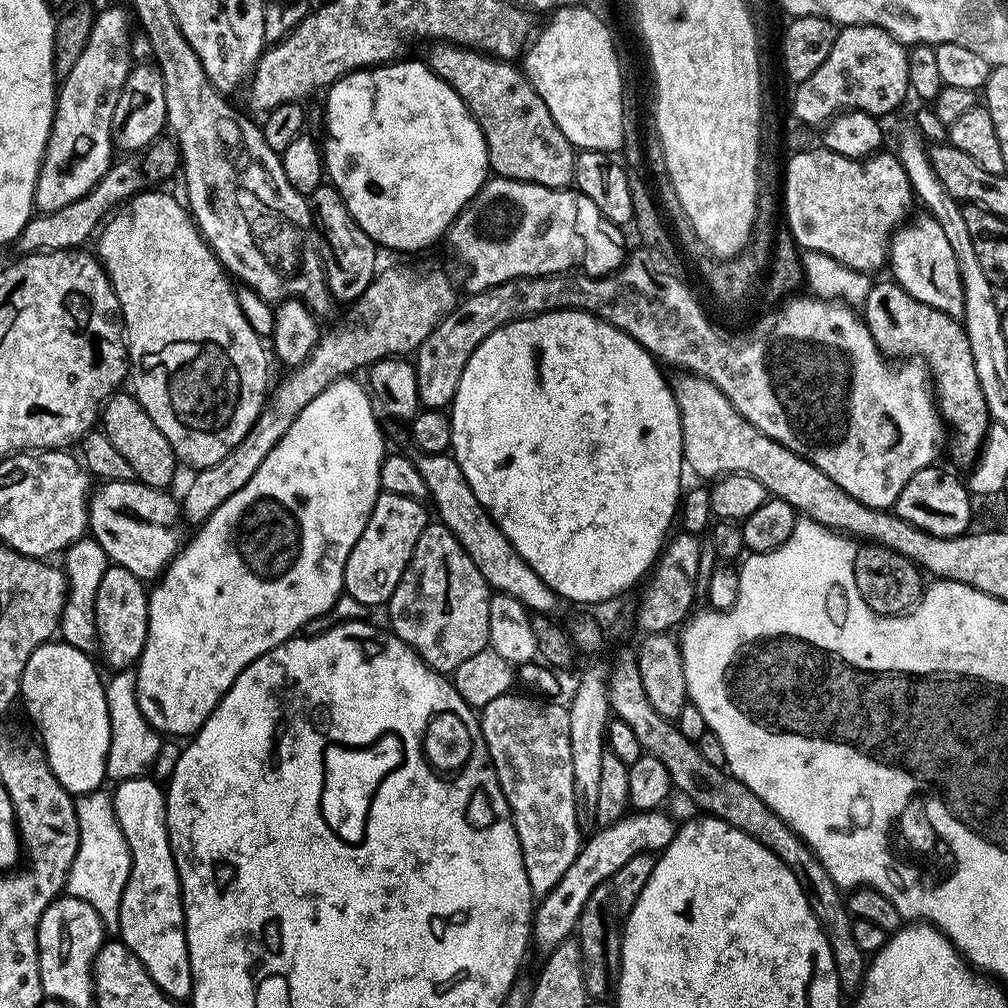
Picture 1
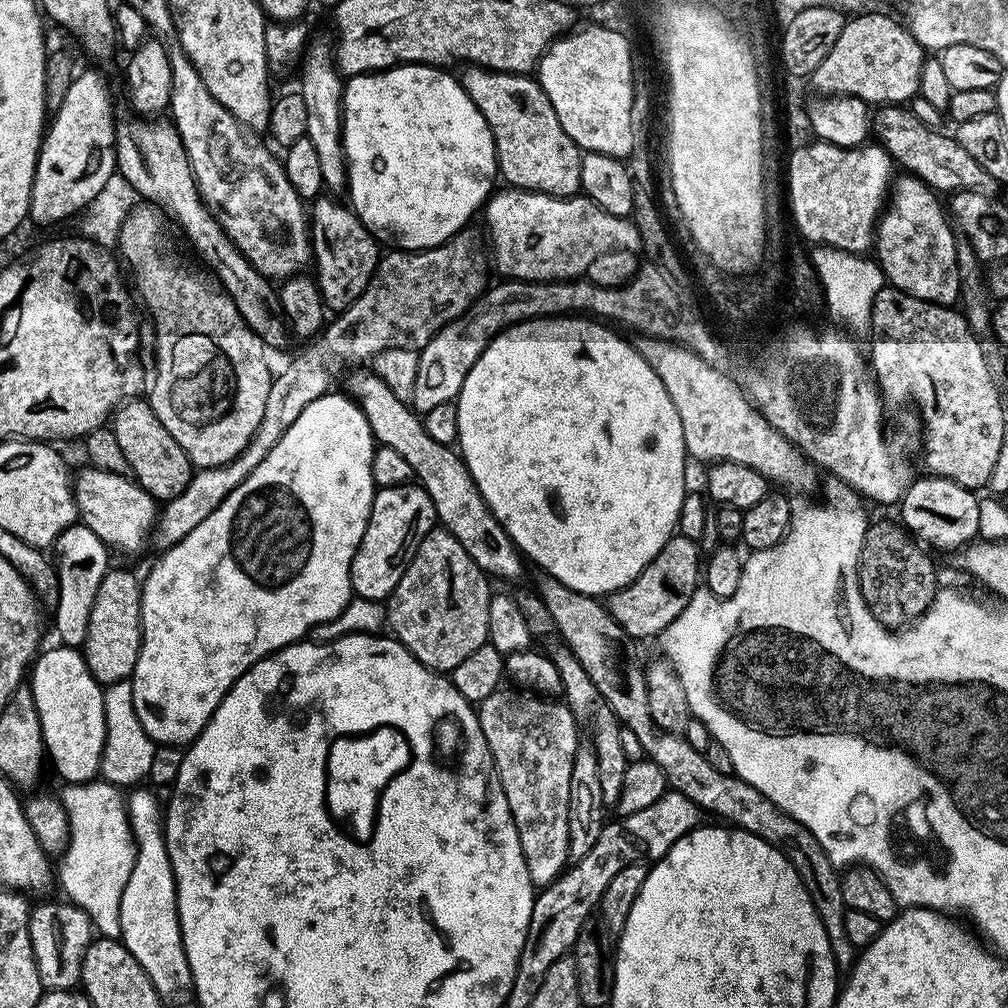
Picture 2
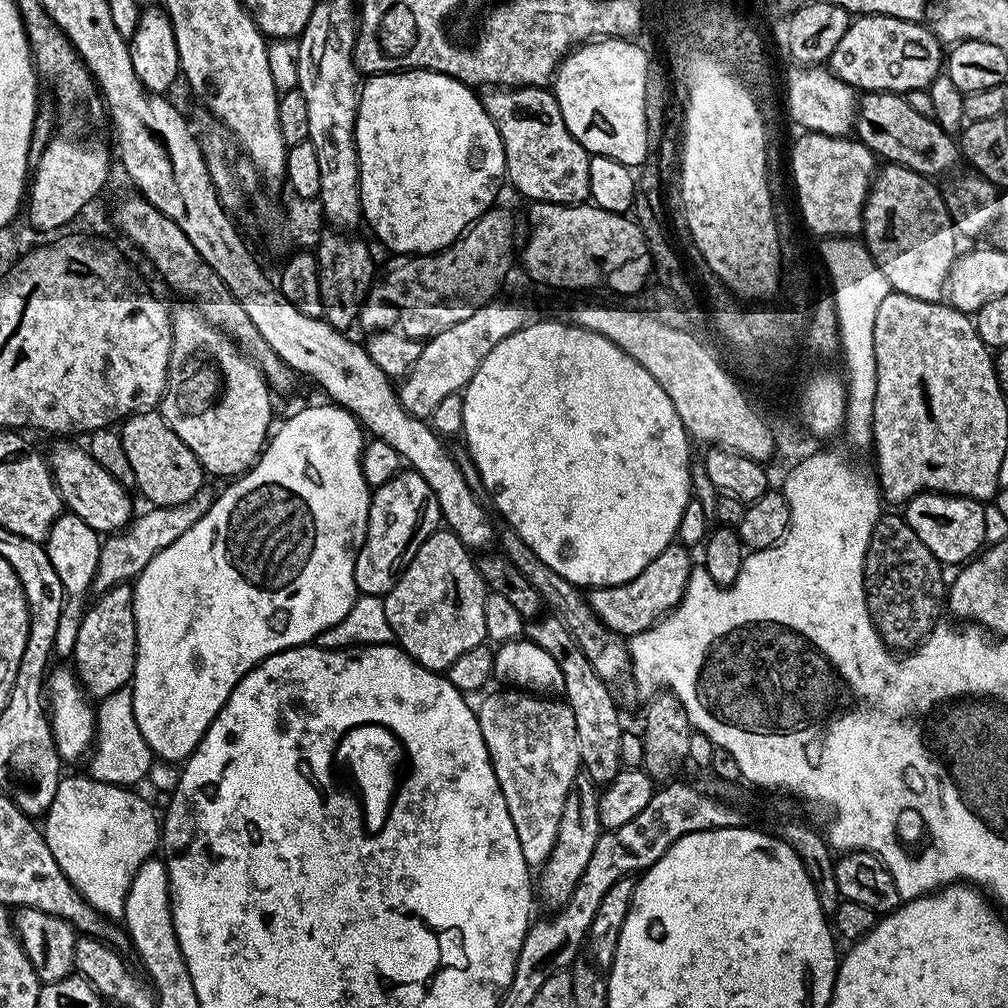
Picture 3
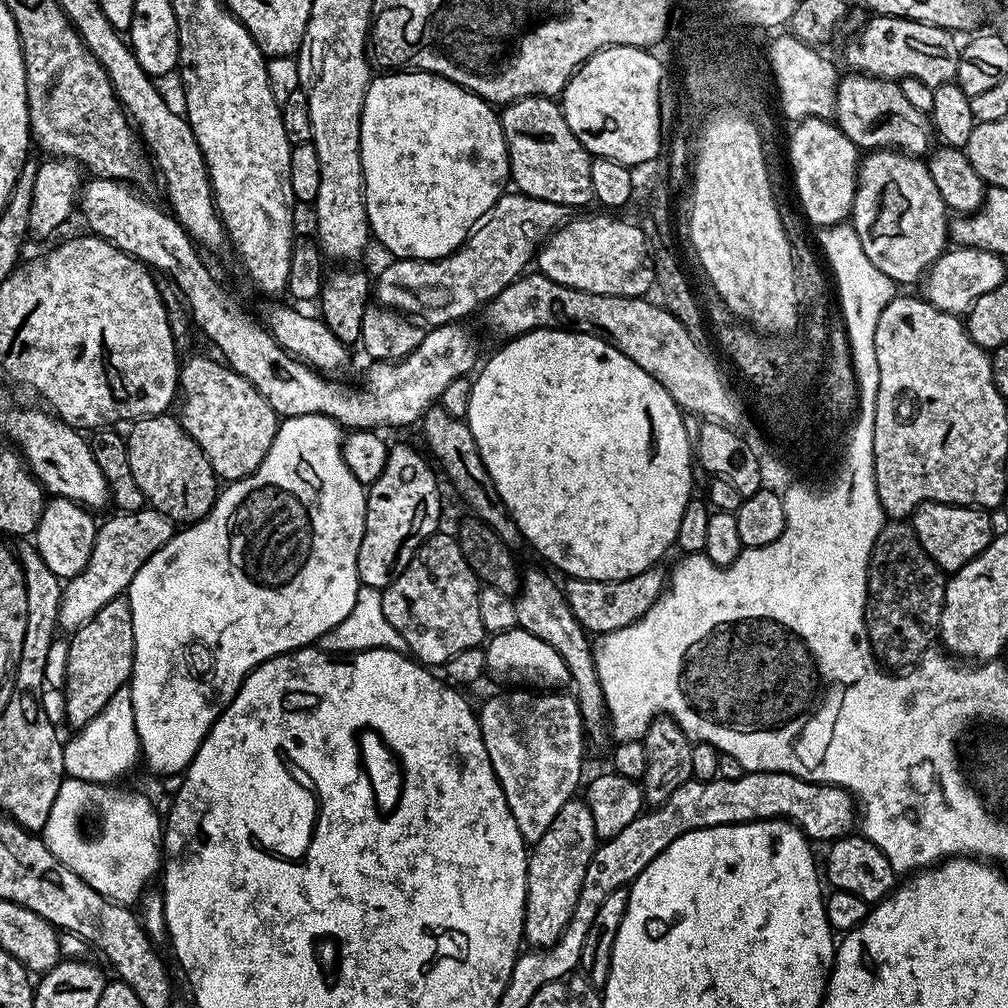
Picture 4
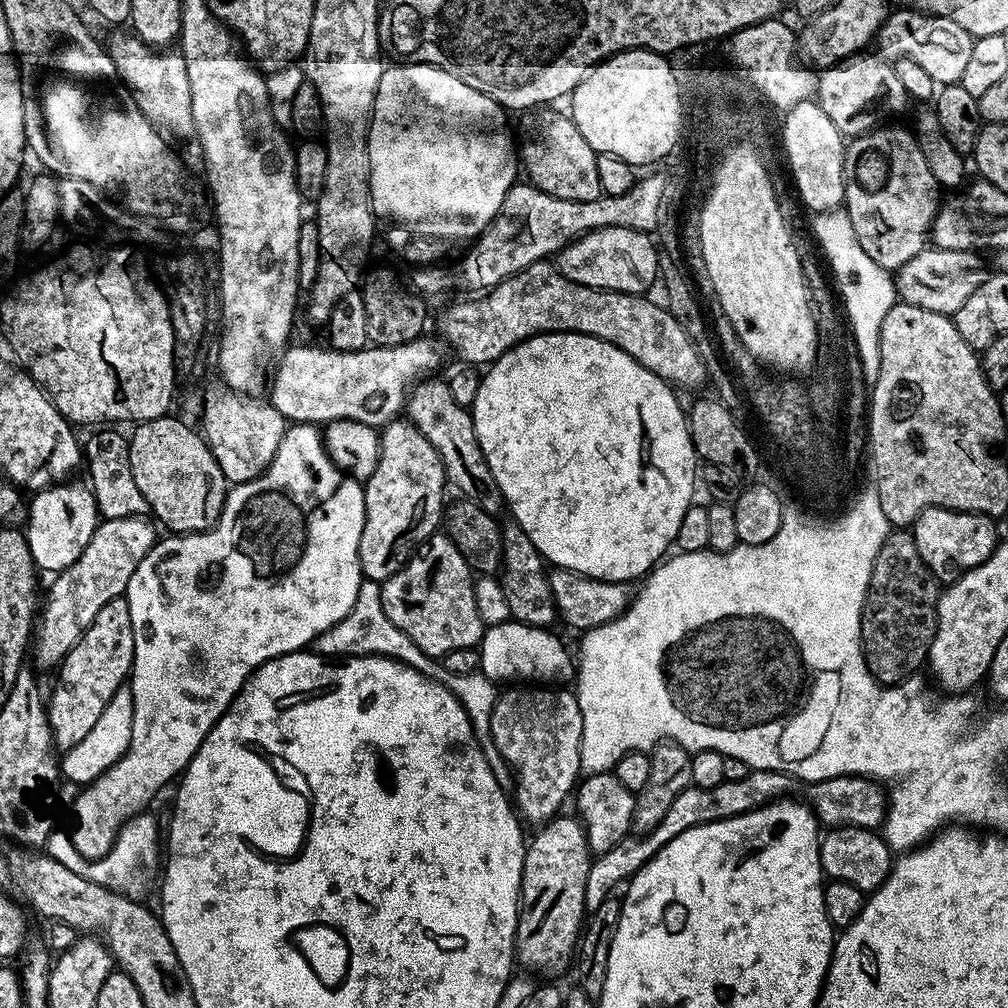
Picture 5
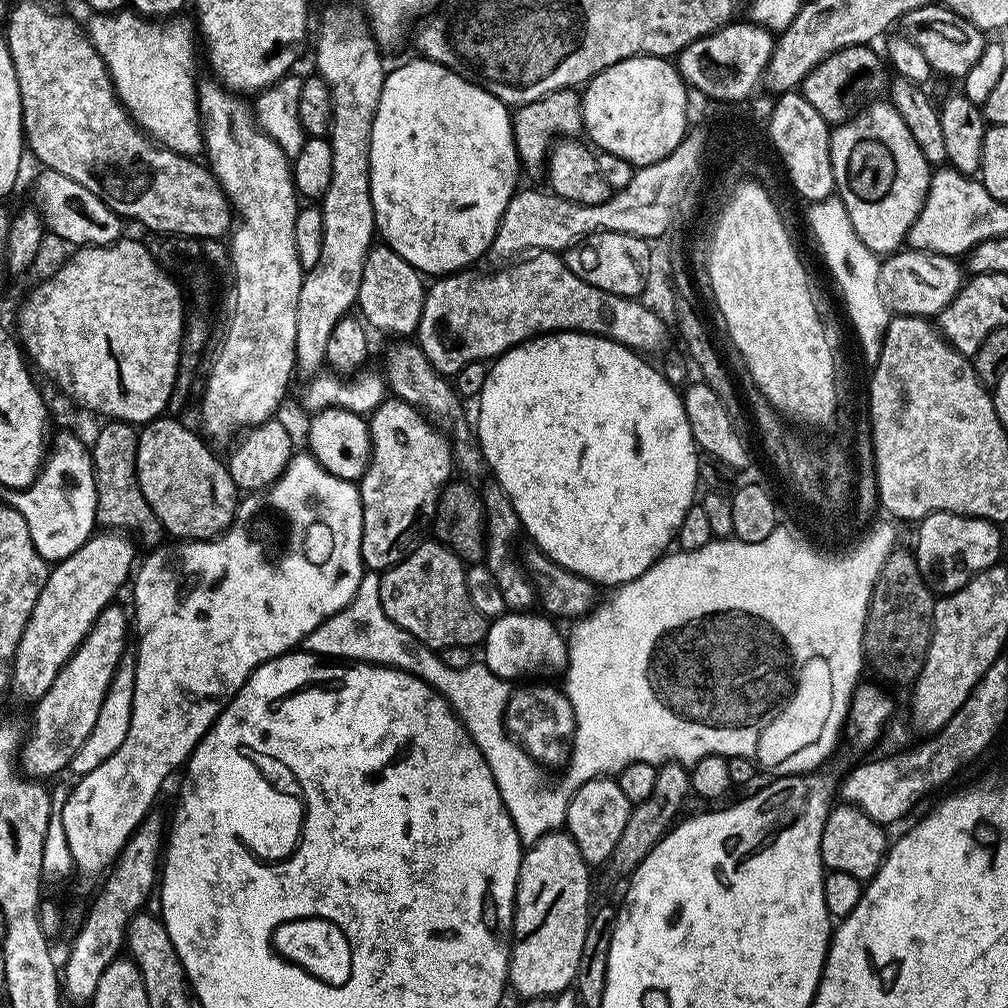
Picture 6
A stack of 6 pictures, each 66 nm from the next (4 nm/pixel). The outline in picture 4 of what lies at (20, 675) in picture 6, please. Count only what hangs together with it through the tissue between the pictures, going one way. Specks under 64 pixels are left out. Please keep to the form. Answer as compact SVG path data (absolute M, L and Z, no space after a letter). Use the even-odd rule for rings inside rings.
M151 506L139 508L137 512L117 511L115 515L97 527L94 546L86 566L64 584L59 627L63 631L65 628L65 633L75 632L90 622L90 618L94 618L94 614L98 614L106 602L125 595L134 574L138 574L145 562L158 549L166 546L166 542L170 542L174 535L174 521Z

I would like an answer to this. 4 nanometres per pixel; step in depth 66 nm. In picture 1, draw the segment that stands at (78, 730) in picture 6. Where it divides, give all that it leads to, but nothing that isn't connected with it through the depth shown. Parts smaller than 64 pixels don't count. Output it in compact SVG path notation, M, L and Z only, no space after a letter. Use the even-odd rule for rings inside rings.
M109 566L98 582L98 594L94 602L96 611L96 639L99 651L112 670L131 669L139 661L148 641L148 593L145 581L130 570Z

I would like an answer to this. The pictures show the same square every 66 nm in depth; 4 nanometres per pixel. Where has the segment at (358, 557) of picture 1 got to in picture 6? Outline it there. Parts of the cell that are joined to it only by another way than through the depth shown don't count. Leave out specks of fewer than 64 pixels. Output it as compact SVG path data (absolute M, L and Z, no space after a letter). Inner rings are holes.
M385 399L384 403L371 413L368 432L372 436L372 456L368 459L368 468L358 481L362 502L360 559L365 569L380 574L403 560L421 539L420 531L423 528L427 529L435 517L436 502L444 485L449 483L451 476L448 475L453 475L454 465L449 441L445 439L440 429L432 427L404 400Z

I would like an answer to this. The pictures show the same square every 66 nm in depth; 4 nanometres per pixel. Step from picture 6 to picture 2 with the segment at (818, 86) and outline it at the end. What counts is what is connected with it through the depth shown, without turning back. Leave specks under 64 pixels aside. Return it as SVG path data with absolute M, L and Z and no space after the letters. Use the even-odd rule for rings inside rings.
M884 106L880 113L872 116L872 132L875 139L892 155L893 161L900 164L905 173L917 176L929 188L937 193L951 194L954 192L987 192L997 191L998 185L966 150L951 135L943 136L943 131L926 126L914 118L914 114L904 106Z

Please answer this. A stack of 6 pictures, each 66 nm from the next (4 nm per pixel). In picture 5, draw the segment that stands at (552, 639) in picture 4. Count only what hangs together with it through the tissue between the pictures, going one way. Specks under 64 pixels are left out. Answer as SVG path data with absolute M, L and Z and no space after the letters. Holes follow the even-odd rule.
M508 518L503 521L504 533L504 558L502 571L498 579L500 585L506 590L506 602L510 602L510 617L520 624L529 624L532 628L548 628L552 623L557 623L556 599L548 581L549 569L540 552L530 542L526 530L517 520Z

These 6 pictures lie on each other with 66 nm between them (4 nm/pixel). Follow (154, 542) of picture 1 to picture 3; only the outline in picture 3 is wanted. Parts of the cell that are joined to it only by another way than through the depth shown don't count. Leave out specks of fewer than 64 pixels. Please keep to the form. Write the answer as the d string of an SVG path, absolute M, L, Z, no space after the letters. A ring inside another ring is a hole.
M72 444L58 445L52 456L50 452L50 467L63 507L71 515L82 518L82 522L86 522L86 526L90 526L95 532L118 532L133 519L129 489L118 483L83 447L75 448Z

